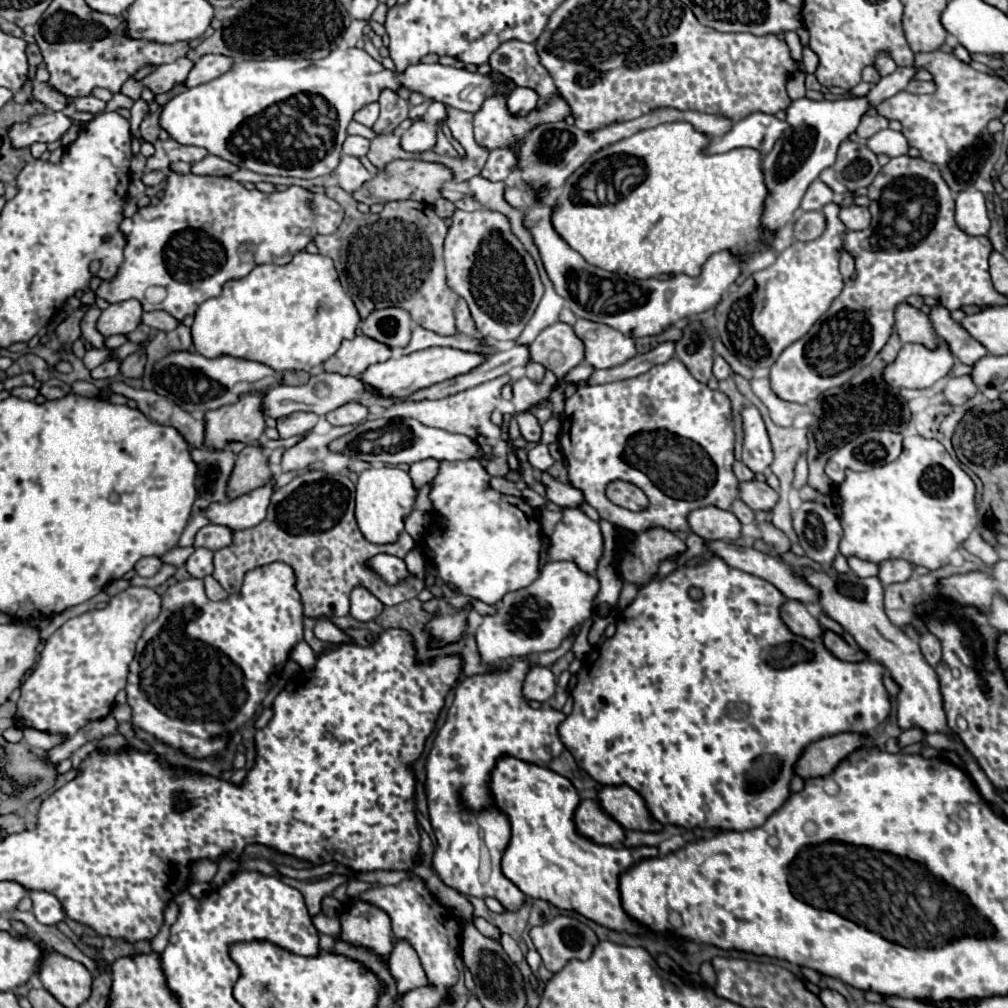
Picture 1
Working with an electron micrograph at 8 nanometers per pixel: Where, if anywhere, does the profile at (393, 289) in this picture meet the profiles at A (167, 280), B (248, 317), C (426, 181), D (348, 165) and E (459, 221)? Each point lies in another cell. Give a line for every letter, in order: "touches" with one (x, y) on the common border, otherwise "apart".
A: touches (342, 220)
B: touches (341, 283)
C: touches (409, 199)
D: touches (342, 188)
E: touches (444, 266)

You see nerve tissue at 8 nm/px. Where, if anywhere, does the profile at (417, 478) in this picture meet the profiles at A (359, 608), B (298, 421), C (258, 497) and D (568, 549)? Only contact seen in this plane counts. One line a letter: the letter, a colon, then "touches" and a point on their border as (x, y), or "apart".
A: apart
B: apart
C: apart
D: apart

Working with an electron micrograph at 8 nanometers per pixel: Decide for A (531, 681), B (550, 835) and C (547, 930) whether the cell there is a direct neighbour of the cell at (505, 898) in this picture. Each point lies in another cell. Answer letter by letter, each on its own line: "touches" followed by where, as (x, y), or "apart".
A: touches (521, 684)
B: touches (507, 817)
C: apart

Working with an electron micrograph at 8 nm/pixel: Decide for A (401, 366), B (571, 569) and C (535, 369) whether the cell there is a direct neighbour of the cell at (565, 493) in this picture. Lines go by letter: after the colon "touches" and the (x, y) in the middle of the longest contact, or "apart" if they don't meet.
A: apart
B: apart
C: apart

